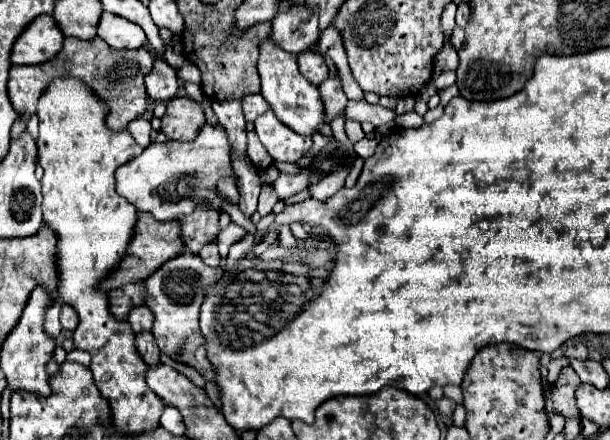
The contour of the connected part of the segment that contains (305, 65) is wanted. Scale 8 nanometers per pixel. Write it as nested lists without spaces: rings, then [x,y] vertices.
[[[315,52],[299,54],[299,72],[315,86],[319,86],[329,76],[329,68],[327,68],[323,56],[319,56]]]

